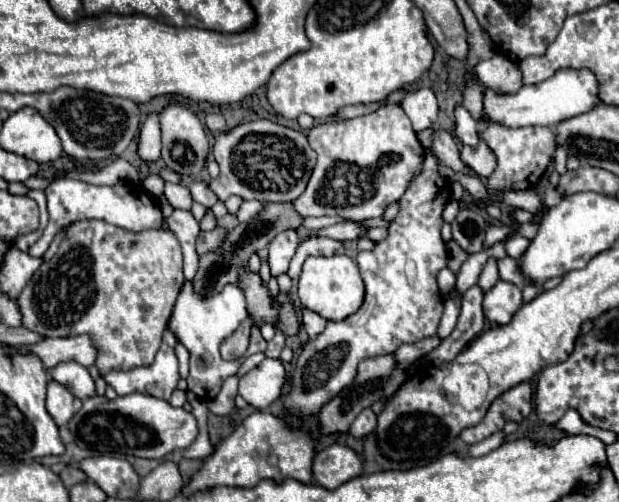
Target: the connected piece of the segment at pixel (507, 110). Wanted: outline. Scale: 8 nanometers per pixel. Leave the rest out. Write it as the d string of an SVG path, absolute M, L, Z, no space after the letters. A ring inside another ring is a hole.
M560 68L552 78L536 84L524 86L518 94L498 94L494 90L484 92L484 114L490 122L500 122L504 126L548 126L554 128L558 122L574 118L592 110L592 106L600 104L598 98L600 82L596 82L596 74L588 68Z

